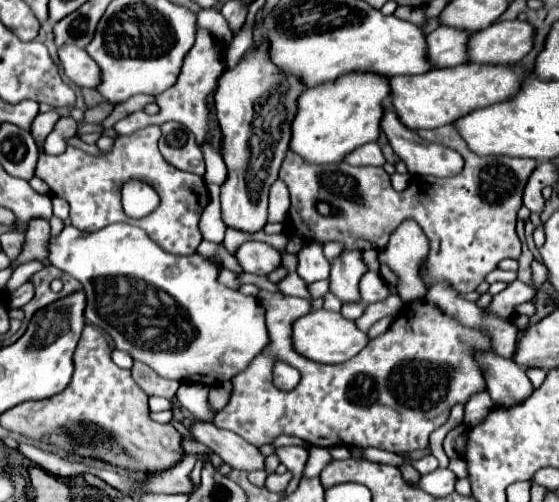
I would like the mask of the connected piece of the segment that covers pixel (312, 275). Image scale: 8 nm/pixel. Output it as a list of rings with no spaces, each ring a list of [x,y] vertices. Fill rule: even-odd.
[[[308,242],[298,252],[298,274],[310,284],[322,278],[328,278],[330,264],[322,254],[322,246]]]

